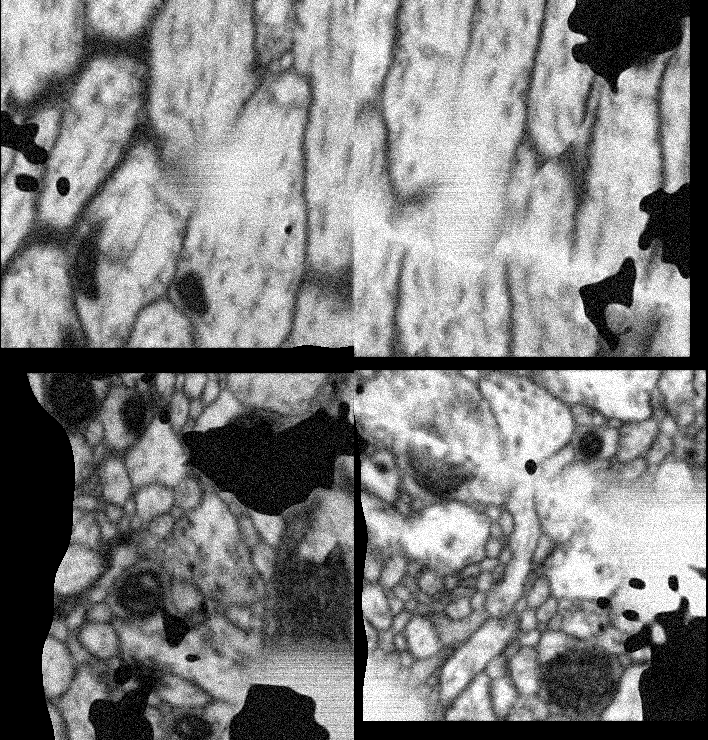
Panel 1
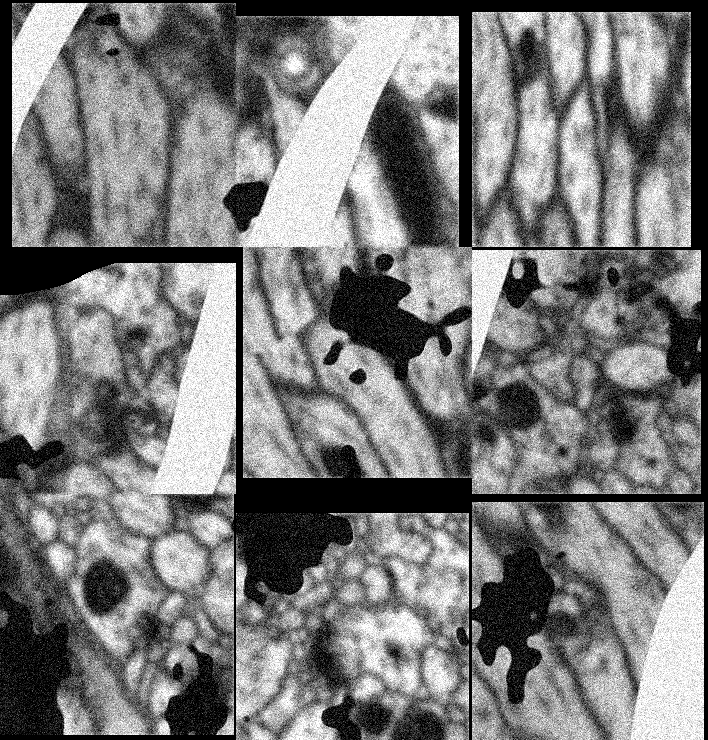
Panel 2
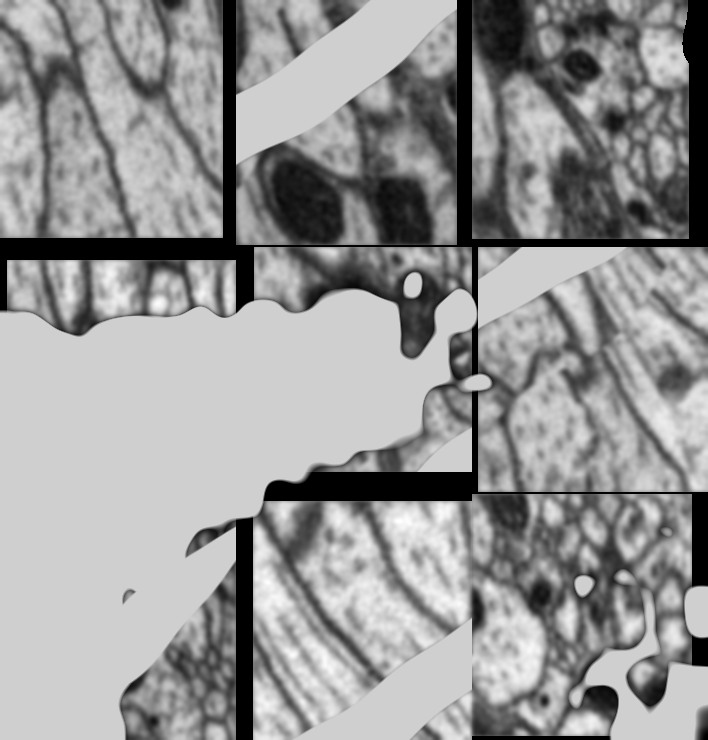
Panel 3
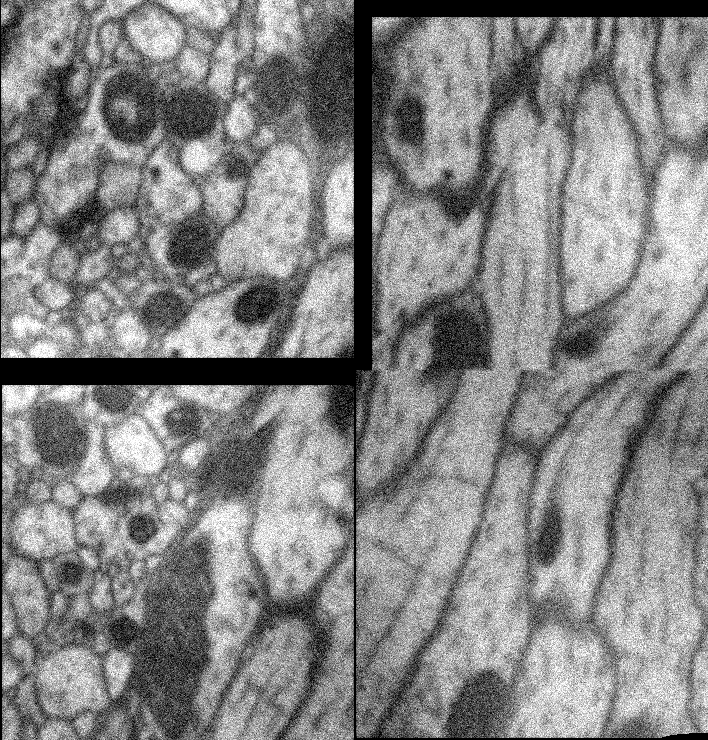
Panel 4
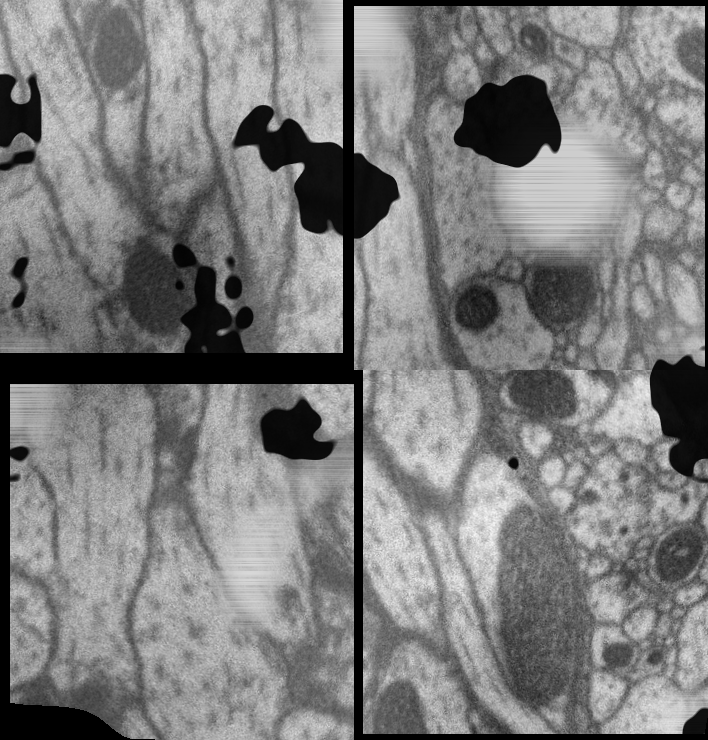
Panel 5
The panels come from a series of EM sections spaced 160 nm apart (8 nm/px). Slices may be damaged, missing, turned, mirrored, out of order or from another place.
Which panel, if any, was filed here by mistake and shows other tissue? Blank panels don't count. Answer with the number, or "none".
none

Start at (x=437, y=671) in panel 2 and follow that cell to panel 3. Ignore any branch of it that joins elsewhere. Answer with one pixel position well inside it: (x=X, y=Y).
(x=668, y=641)

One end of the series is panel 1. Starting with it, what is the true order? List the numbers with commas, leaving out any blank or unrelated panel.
1, 5, 4, 3, 2

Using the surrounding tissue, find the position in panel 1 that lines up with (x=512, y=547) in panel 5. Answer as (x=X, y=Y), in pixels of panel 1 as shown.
(x=332, y=593)

